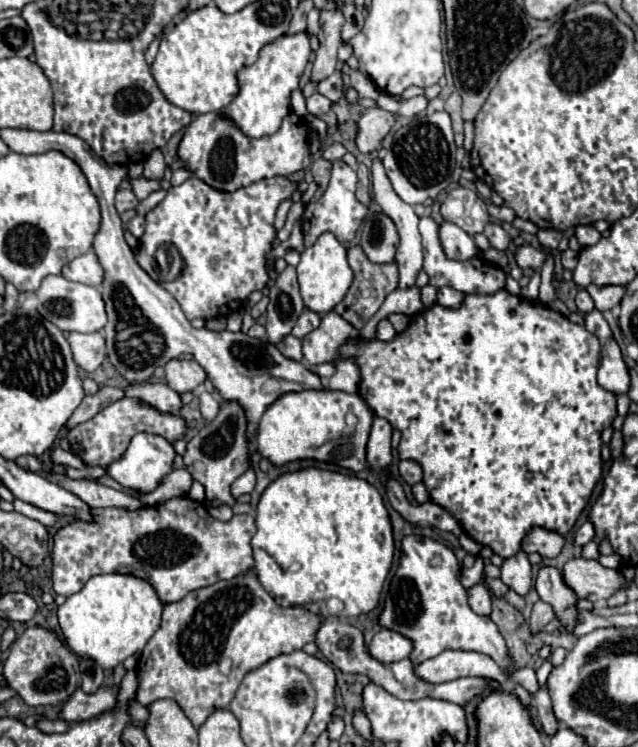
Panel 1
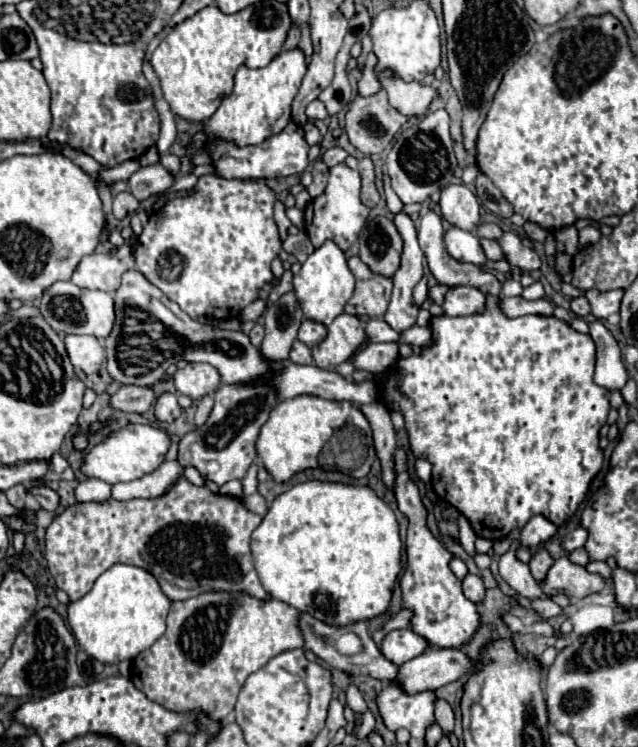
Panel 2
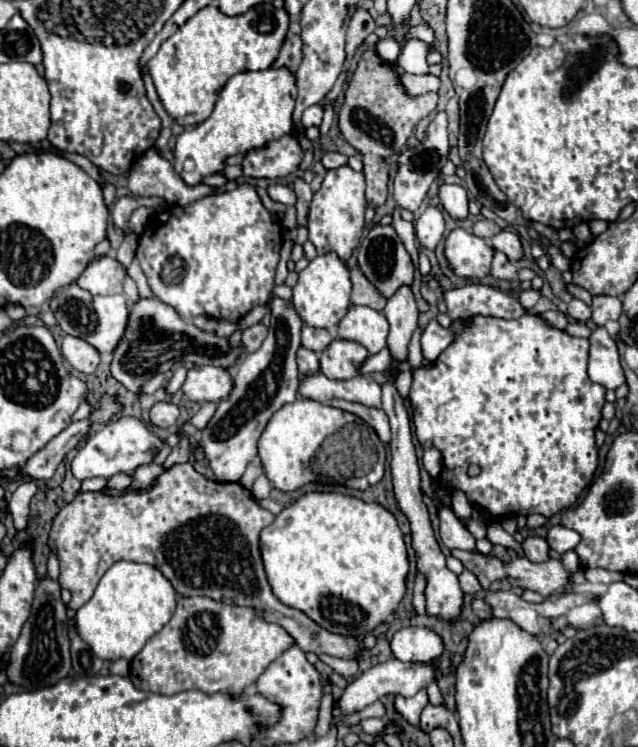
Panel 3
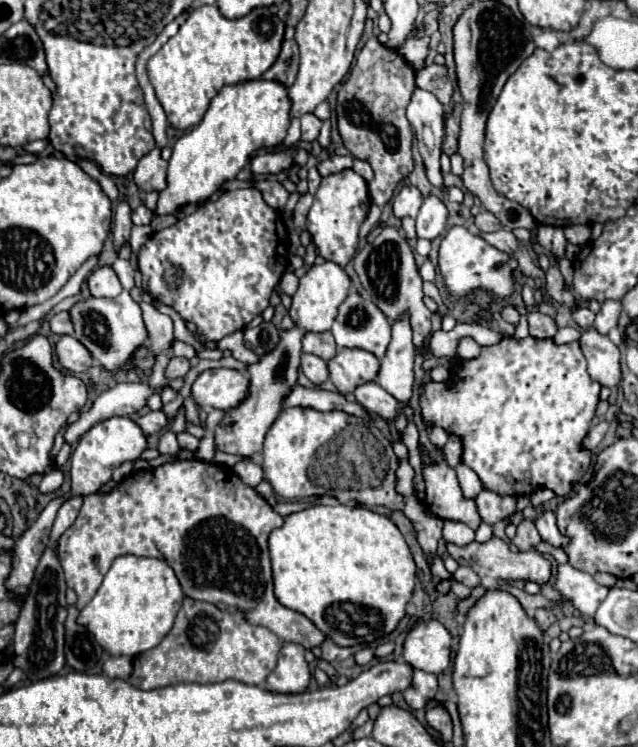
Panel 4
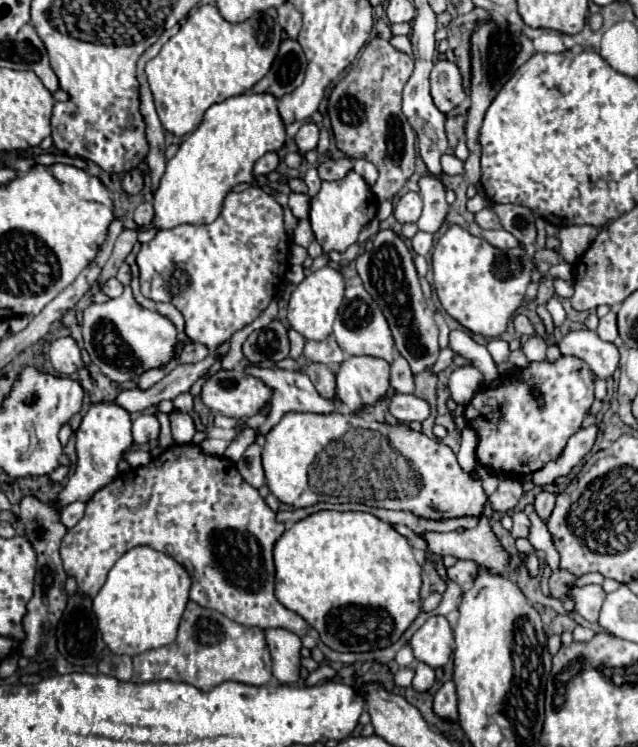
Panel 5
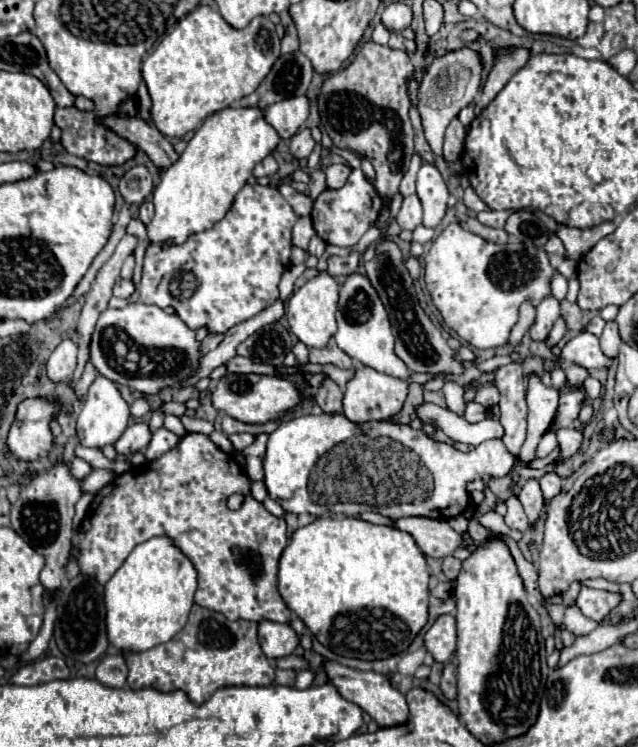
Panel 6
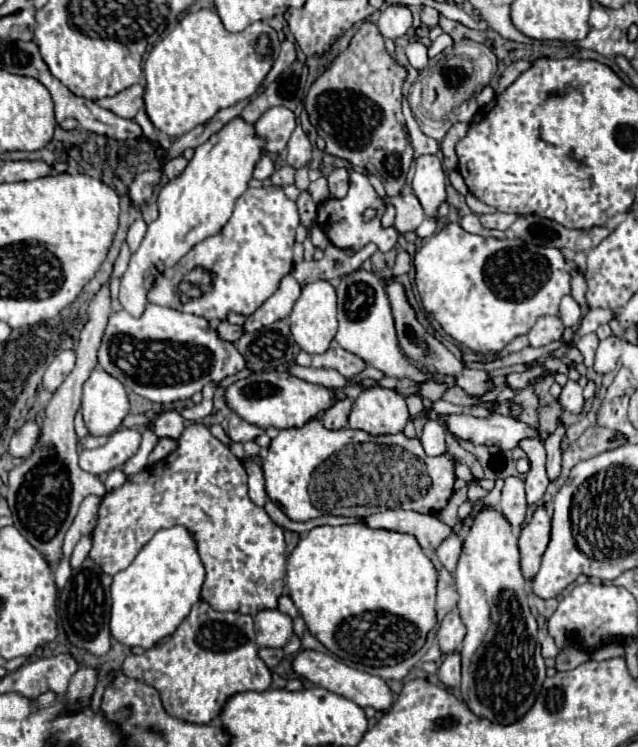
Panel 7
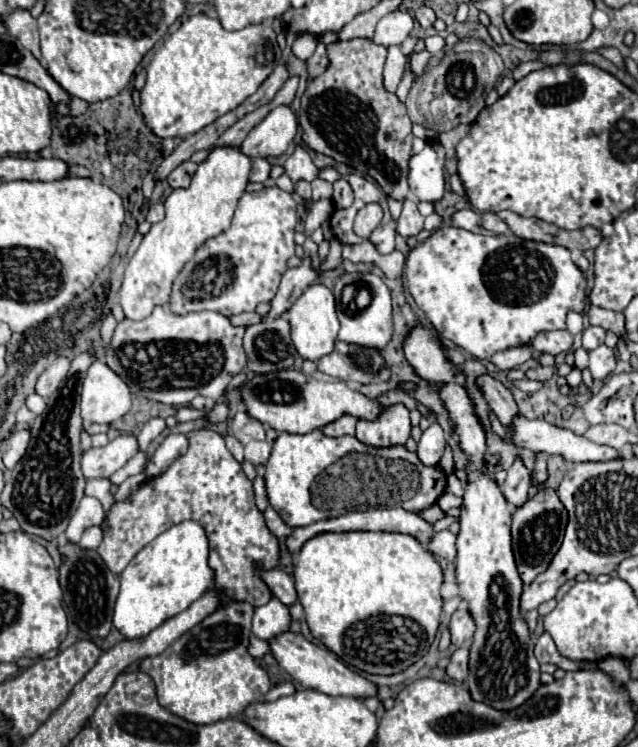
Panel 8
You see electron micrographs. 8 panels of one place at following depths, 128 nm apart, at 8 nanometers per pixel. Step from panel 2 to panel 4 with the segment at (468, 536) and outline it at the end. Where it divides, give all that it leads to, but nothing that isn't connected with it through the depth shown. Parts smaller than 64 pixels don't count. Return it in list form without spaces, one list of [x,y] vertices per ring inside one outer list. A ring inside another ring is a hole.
[[[460,462],[456,466],[456,474],[458,474],[458,480],[460,480],[464,496],[474,498],[474,496],[478,496],[482,492],[482,482],[480,482],[478,474],[472,468],[468,468],[464,462]]]

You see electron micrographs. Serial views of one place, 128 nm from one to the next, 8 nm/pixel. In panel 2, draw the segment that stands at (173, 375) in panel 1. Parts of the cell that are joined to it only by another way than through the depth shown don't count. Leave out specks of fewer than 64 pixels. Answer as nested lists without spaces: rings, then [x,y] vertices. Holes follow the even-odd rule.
[[[186,364],[174,374],[176,390],[180,394],[190,396],[192,400],[200,400],[206,394],[214,394],[220,384],[222,382],[218,370],[208,364]]]

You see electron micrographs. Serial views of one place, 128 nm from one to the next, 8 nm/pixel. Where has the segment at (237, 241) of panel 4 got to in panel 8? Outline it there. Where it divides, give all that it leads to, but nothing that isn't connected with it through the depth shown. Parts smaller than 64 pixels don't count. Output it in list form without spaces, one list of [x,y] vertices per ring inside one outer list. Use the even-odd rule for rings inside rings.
[[[278,186],[262,188],[260,192],[244,192],[230,228],[198,248],[194,258],[174,280],[172,312],[190,314],[196,310],[214,310],[232,316],[250,312],[260,302],[272,300],[286,272],[286,262],[294,256],[294,228],[296,202],[288,192]]]

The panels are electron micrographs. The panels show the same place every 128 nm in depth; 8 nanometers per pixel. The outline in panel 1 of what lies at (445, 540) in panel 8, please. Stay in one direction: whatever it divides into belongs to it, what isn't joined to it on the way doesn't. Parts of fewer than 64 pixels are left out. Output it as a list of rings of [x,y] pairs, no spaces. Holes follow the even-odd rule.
[[[474,584],[472,588],[468,588],[468,604],[476,614],[488,616],[490,614],[490,594],[482,584]]]

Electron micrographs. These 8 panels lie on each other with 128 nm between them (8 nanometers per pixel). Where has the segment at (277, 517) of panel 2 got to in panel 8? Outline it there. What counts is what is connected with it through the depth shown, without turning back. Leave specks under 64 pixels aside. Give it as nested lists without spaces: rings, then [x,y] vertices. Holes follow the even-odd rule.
[[[326,532],[308,540],[294,556],[294,582],[314,638],[348,666],[366,674],[398,674],[418,662],[432,646],[442,612],[442,568],[410,534]]]

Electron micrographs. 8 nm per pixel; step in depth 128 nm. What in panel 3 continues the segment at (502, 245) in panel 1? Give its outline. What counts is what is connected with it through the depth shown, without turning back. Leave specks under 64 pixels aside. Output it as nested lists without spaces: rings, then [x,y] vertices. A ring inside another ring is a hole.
[[[482,218],[482,220],[478,220],[478,222],[472,226],[472,230],[474,230],[474,234],[480,236],[480,238],[490,238],[490,236],[494,236],[496,232],[500,232],[500,226],[498,226],[496,222],[492,222],[492,220]]]

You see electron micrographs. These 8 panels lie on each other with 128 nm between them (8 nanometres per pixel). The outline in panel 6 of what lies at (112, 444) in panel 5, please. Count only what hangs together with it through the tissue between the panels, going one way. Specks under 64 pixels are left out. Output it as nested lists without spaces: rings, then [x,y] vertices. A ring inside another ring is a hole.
[[[96,376],[94,382],[90,384],[90,390],[86,394],[86,402],[84,408],[78,416],[78,438],[82,446],[106,446],[106,444],[114,444],[120,434],[126,430],[130,420],[130,408],[126,404],[126,400],[122,398],[116,382],[104,378],[104,376]],[[92,470],[92,474],[82,480],[82,490],[90,494],[98,494],[112,480],[114,480],[114,474],[110,470]]]

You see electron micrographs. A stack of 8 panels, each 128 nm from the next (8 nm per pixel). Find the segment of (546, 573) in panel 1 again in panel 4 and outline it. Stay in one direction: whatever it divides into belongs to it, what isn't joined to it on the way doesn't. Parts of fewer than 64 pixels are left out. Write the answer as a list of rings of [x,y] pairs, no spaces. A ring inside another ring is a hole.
[[[522,520],[522,522],[518,524],[518,530],[516,530],[516,536],[514,536],[512,542],[514,542],[520,550],[530,550],[530,548],[534,548],[540,540],[542,540],[542,538],[540,538],[534,522],[532,522],[532,520]]]

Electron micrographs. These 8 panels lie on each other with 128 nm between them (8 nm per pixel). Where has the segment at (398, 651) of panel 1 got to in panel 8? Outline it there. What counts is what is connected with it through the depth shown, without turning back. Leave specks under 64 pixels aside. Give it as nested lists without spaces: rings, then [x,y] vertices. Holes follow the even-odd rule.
[[[462,604],[450,620],[450,634],[452,634],[452,644],[462,646],[464,642],[468,642],[472,638],[476,630],[476,624],[472,622],[472,614],[468,614],[468,608]]]

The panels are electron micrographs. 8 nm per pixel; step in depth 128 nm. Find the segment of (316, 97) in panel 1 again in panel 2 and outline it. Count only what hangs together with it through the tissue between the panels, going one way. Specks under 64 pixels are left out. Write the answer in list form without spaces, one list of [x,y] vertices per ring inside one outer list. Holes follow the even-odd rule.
[[[314,100],[306,108],[306,116],[310,120],[324,120],[324,118],[328,118],[328,112],[326,112],[326,108],[324,108],[324,104],[320,100]]]

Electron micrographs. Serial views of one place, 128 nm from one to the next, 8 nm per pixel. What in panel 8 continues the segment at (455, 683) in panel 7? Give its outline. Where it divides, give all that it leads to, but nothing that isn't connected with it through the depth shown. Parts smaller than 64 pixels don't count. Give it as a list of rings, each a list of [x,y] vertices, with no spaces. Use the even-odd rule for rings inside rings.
[[[462,646],[452,654],[452,660],[450,660],[448,668],[446,668],[450,678],[454,678],[458,682],[464,682],[468,678],[468,654],[470,654],[468,646]]]

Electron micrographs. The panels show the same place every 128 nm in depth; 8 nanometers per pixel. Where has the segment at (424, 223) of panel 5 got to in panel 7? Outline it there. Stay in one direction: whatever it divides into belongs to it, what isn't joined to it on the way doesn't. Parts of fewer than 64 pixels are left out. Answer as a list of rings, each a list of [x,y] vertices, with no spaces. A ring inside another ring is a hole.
[[[426,154],[416,160],[412,192],[420,200],[426,216],[436,216],[438,206],[446,200],[446,174],[438,156]]]

